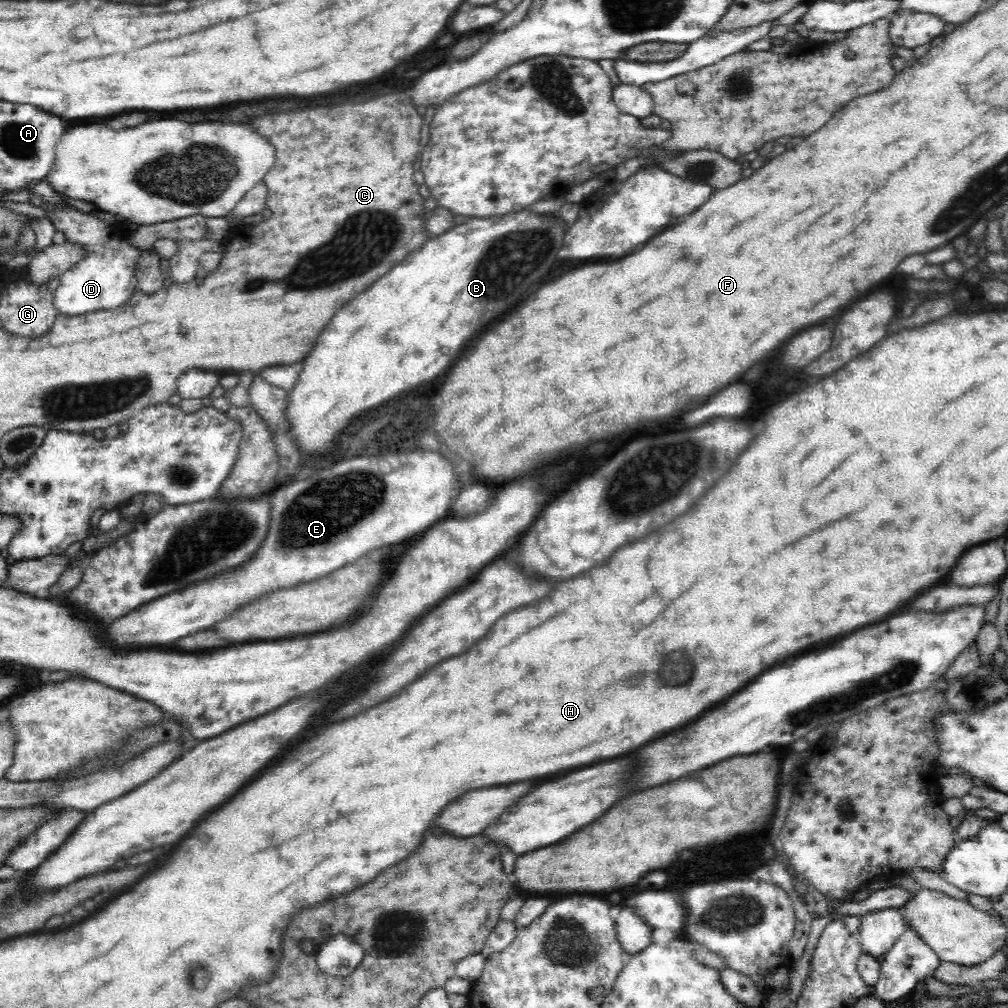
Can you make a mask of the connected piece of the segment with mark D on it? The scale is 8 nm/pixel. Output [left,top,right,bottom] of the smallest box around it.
[47,206,143,316]

